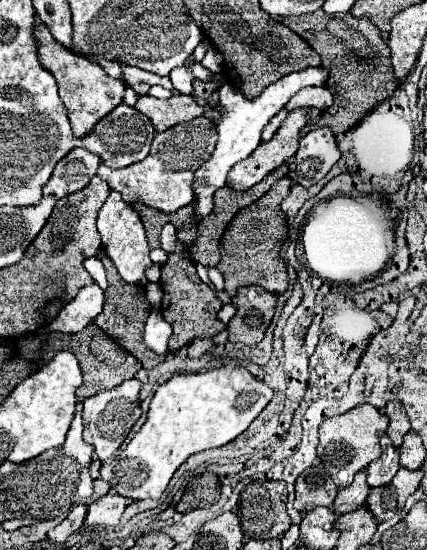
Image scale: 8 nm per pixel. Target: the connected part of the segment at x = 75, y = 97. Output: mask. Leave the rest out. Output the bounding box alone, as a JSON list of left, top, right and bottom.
[34,16,126,136]

